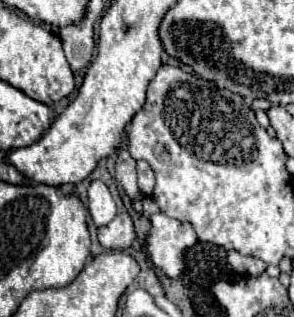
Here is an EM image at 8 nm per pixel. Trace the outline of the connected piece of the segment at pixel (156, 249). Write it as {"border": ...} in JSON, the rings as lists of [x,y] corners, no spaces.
{"border":[[[163,213],[151,215],[151,235],[147,239],[147,251],[155,267],[167,277],[177,279],[183,275],[183,251],[195,245],[195,231],[191,223],[169,219]]]}

